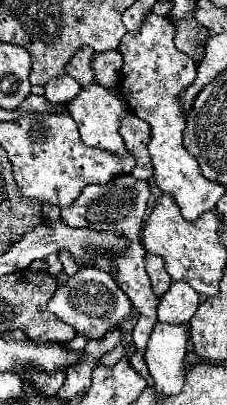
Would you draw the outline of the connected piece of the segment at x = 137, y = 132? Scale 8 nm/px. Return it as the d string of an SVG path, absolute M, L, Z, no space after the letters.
M130 113L130 115L122 117L120 135L122 135L122 139L124 139L126 149L134 151L134 155L138 157L138 163L144 165L144 167L152 167L152 161L150 161L150 155L148 155L150 125Z

